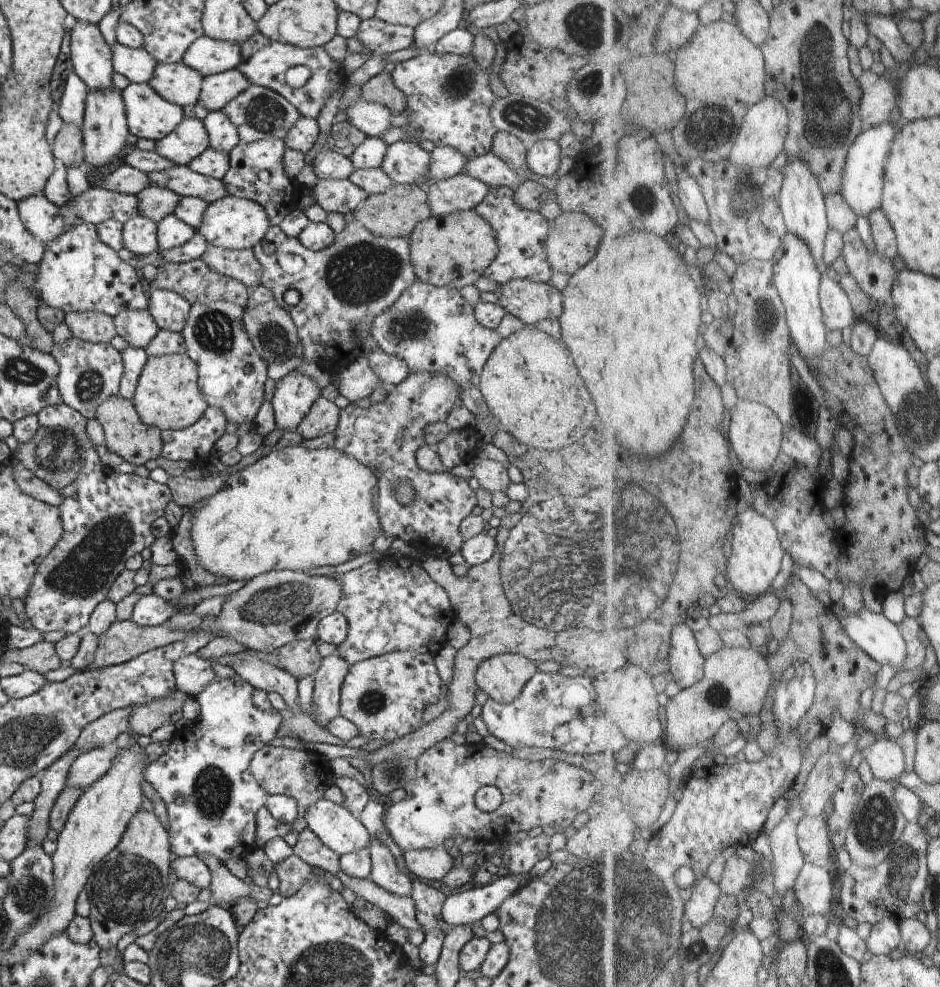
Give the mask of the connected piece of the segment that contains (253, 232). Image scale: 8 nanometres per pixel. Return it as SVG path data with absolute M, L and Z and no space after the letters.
M228 194L207 206L196 233L201 234L210 246L228 250L252 249L263 240L270 226L266 210L257 202Z

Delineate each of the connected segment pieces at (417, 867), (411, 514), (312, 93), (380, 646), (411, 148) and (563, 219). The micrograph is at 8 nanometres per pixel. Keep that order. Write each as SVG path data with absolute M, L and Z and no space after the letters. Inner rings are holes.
M442 846L425 850L411 850L404 853L406 870L414 878L422 878L422 880L428 881L443 881L444 876L448 875L456 861Z
M411 372L397 385L387 392L383 402L370 405L368 409L349 404L345 409L339 409L339 421L333 432L334 448L346 456L368 468L376 468L378 478L378 511L382 532L389 537L401 538L404 542L420 550L424 555L449 556L461 552L463 544L460 534L460 524L472 513L477 506L476 491L472 490L469 482L460 476L452 475L448 470L442 473L428 473L417 465L416 453L425 446L424 426L446 421L454 409L457 396L461 394L458 382L450 380L448 375L430 372ZM406 483L415 490L415 499L409 505L401 505L395 498L395 486Z
M256 31L241 44L237 68L251 85L258 85L280 93L291 102L302 117L316 119L322 105L335 94L338 85L344 85L344 74L323 47L303 49L290 43L270 40Z
M384 556L356 570L330 576L342 585L342 596L338 601L337 611L347 618L348 628L346 638L339 644L337 653L348 666L392 651L414 651L435 656L447 646L447 631L452 622L446 619L446 614L452 608L451 603L447 591L430 578L421 564L421 560L412 560L405 556Z
M398 141L388 145L381 168L395 183L418 184L426 182L430 153L418 143Z
M562 213L555 220L548 221L545 251L554 272L560 271L571 276L580 270L597 253L604 236L602 227L582 213Z

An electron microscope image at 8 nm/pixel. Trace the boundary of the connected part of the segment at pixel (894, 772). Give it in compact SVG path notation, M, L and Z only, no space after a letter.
M879 739L873 745L861 750L865 760L872 764L877 779L897 781L906 772L906 750L896 740Z

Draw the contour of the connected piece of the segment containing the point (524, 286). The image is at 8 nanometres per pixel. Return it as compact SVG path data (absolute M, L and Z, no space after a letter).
M514 279L497 290L500 305L525 325L532 327L542 320L559 320L563 313L562 293L550 282Z

